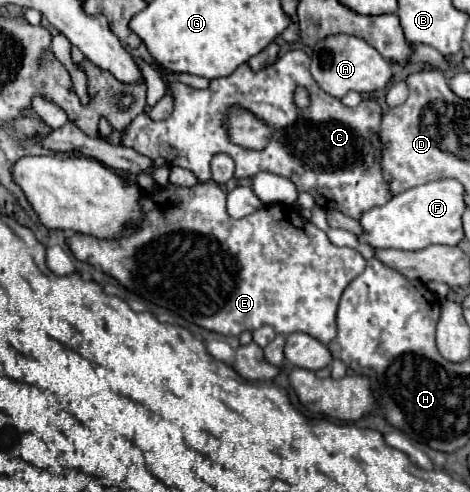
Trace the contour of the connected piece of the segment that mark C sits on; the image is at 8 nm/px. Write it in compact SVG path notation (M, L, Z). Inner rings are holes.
M292 49L280 55L274 65L260 71L252 71L244 63L232 75L212 79L208 89L192 89L180 81L170 81L168 91L174 99L172 115L166 121L152 121L146 113L138 115L128 135L124 135L124 145L150 159L162 157L168 165L190 169L198 181L210 181L212 155L226 153L236 163L238 179L250 179L260 171L268 171L290 179L298 191L310 193L322 209L338 209L348 217L360 219L360 211L368 211L368 207L378 207L392 199L380 171L382 141L378 129L382 109L372 99L364 99L356 107L346 107L340 99L320 91L308 71L308 59L302 49ZM296 87L310 91L310 107L300 109L294 105L292 95ZM238 103L268 121L274 129L274 137L266 149L250 151L228 139L224 131L224 111L228 105Z

